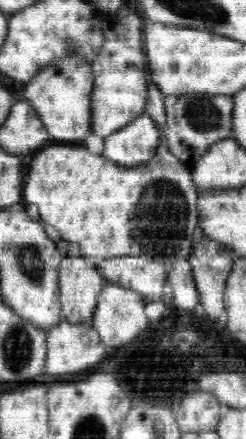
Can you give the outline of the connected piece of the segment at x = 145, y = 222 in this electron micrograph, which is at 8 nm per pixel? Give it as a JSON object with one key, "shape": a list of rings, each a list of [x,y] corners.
{"shape":[[[161,135],[161,145],[154,159],[145,162],[139,167],[126,168],[112,162],[103,155],[93,154],[87,150],[85,145],[79,143],[79,147],[49,147],[43,153],[39,153],[31,165],[28,165],[27,173],[27,199],[25,203],[35,203],[39,209],[39,215],[43,219],[45,225],[51,225],[59,232],[59,236],[66,242],[75,246],[75,251],[79,252],[83,257],[90,259],[91,257],[100,260],[107,260],[115,257],[132,256],[145,257],[146,259],[165,259],[166,262],[177,261],[177,259],[188,259],[193,249],[194,231],[198,227],[198,208],[196,201],[198,196],[197,188],[192,181],[191,169],[185,167],[165,145],[165,135]]]}

